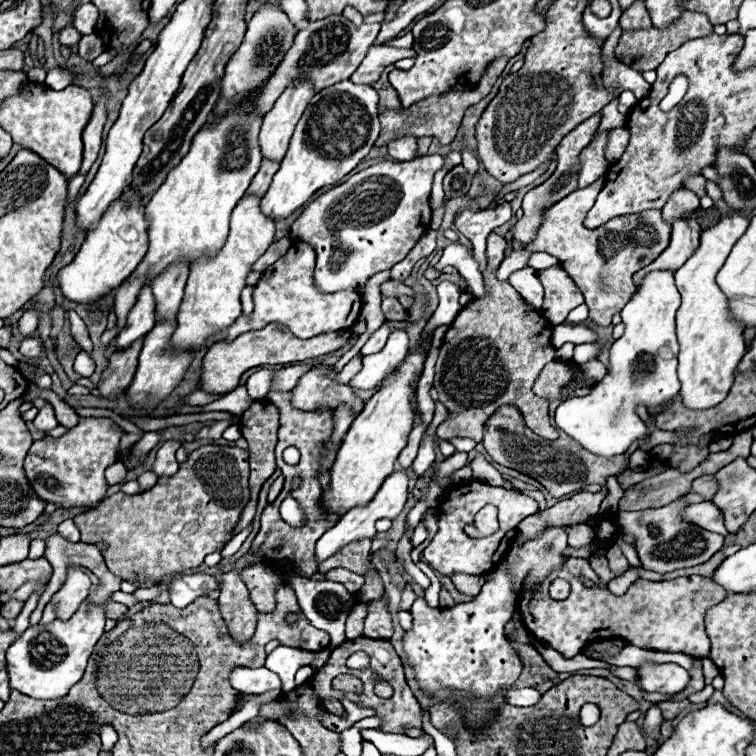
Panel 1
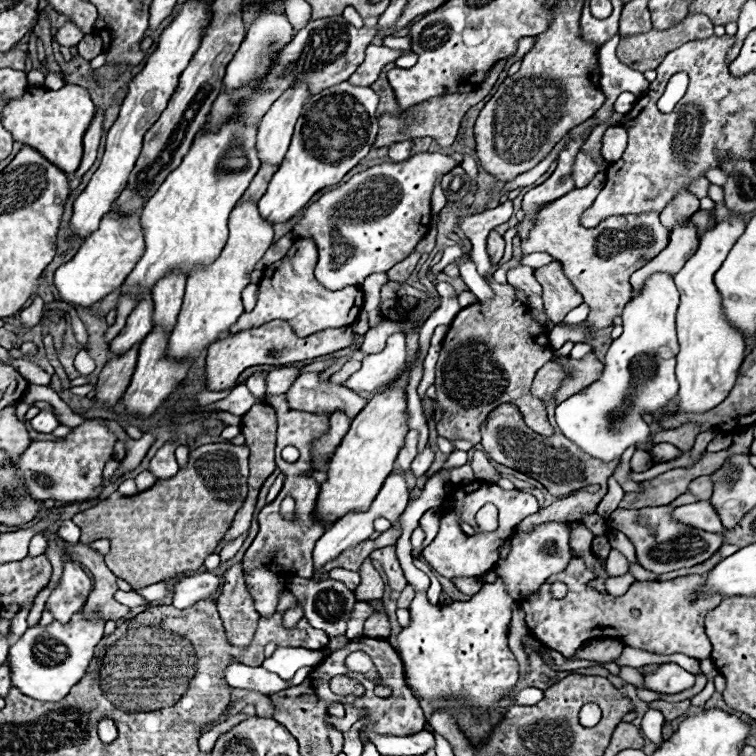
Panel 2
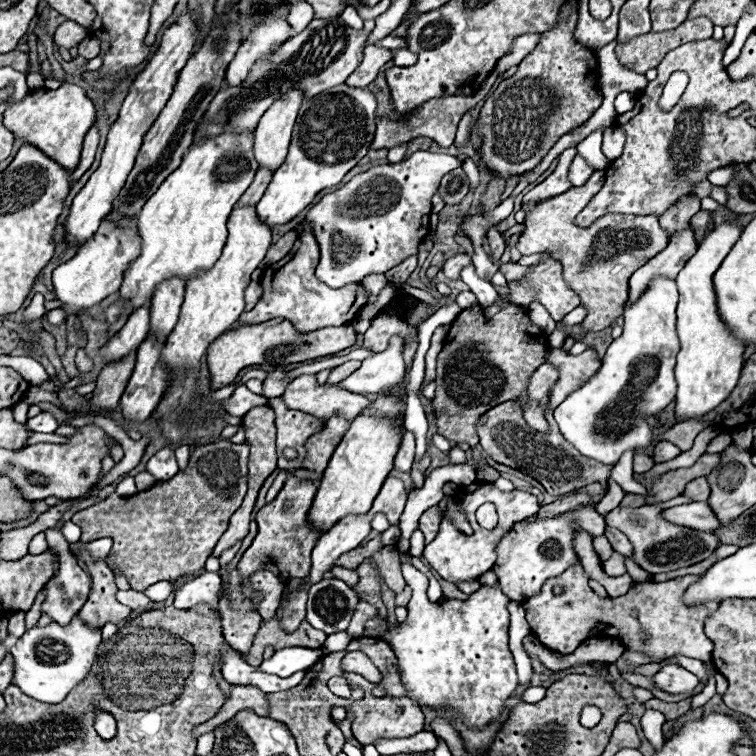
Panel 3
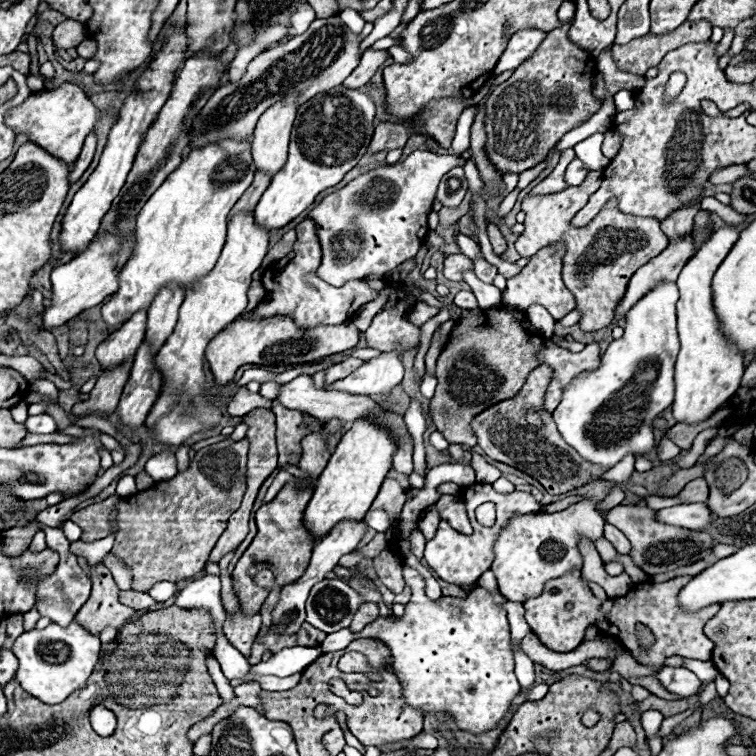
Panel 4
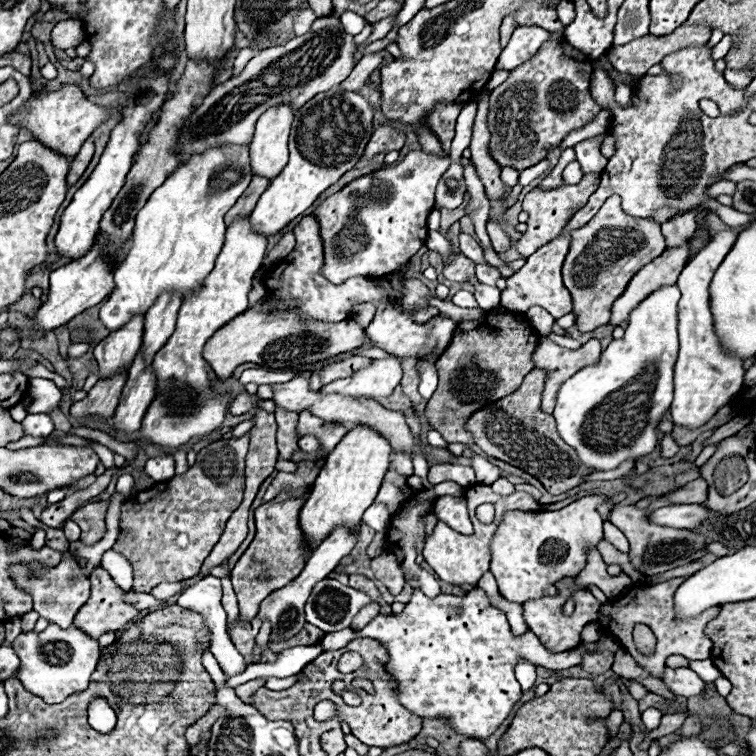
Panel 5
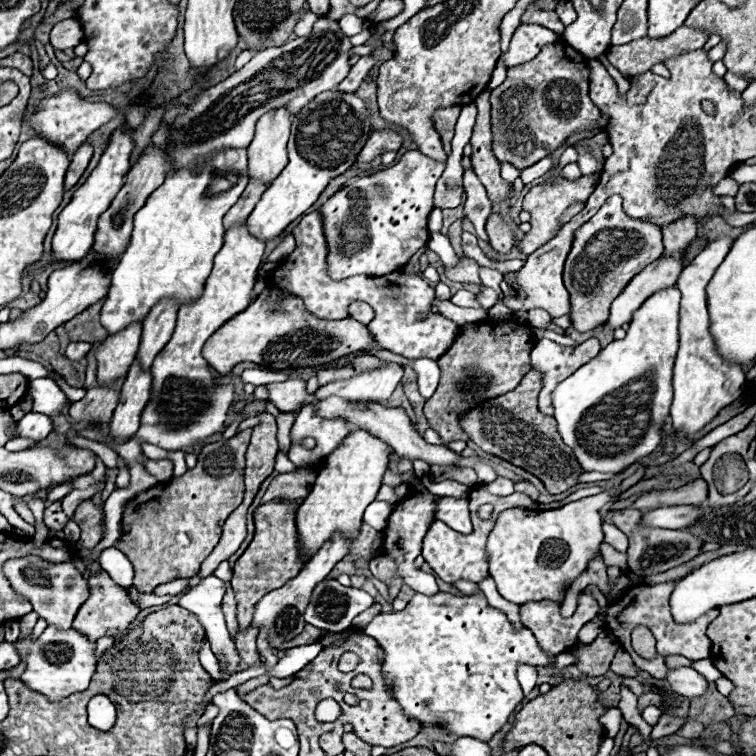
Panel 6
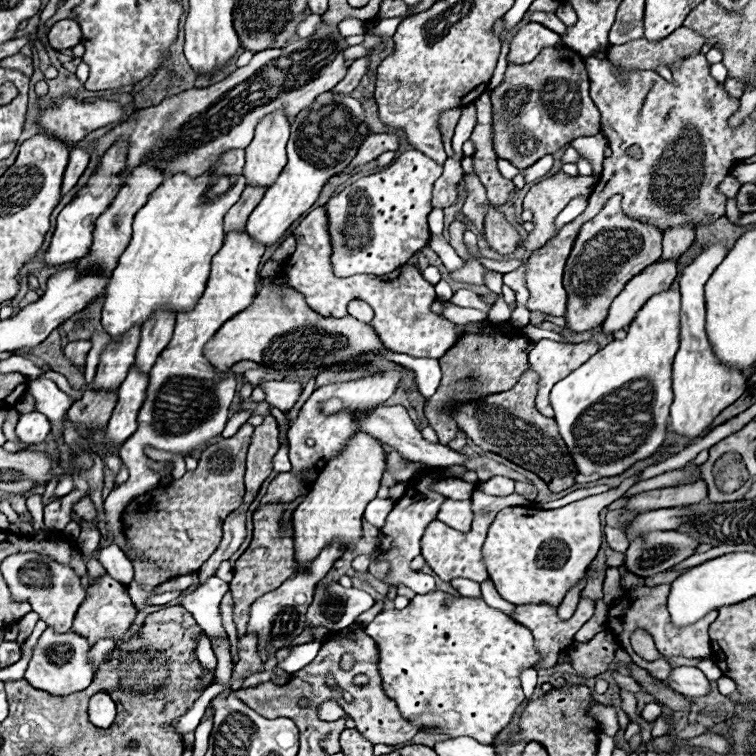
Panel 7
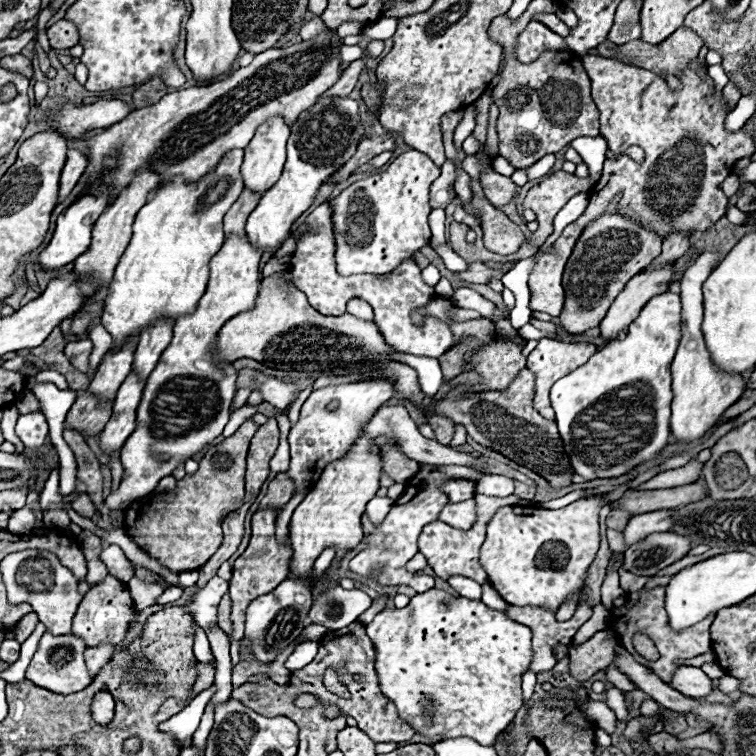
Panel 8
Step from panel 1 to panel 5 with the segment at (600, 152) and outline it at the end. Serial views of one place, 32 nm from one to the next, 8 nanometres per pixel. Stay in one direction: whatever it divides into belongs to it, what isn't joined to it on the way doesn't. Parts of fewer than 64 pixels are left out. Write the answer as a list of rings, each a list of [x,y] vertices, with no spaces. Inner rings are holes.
[[[570,162],[570,164],[564,168],[564,174],[562,174],[564,182],[570,182],[570,184],[580,182],[582,176],[584,176],[584,172],[580,170],[580,164],[578,164],[578,162]]]

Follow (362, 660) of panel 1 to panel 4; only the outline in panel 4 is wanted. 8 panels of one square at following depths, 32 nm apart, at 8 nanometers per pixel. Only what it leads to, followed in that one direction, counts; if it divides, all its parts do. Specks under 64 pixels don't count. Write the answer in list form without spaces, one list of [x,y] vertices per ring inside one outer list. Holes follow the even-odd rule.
[[[346,652],[342,658],[340,658],[340,664],[338,664],[340,670],[344,672],[364,672],[364,674],[370,674],[370,666],[366,662],[366,658],[358,652]]]

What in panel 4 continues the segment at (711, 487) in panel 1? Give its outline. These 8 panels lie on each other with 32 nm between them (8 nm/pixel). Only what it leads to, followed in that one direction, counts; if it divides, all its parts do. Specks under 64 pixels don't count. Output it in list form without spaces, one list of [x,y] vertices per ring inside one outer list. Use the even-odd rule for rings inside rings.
[[[696,478],[684,486],[682,492],[678,492],[674,498],[680,498],[682,502],[706,502],[708,498],[708,484],[704,478]]]

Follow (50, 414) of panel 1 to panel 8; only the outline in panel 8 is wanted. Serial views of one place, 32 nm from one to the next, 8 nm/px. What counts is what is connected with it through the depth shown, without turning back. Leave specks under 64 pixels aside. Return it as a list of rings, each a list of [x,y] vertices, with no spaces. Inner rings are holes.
[[[42,412],[22,414],[16,422],[16,434],[28,450],[38,450],[44,444],[46,436],[48,436],[46,416]]]

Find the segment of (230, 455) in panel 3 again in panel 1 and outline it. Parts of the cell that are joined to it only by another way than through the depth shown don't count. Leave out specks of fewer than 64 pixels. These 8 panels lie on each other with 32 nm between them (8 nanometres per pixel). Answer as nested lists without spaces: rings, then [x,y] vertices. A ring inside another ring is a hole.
[[[208,444],[194,450],[180,466],[178,474],[160,478],[152,490],[136,496],[122,492],[112,494],[96,508],[74,516],[74,524],[82,532],[80,542],[108,542],[108,550],[104,552],[106,566],[122,580],[132,582],[136,574],[142,574],[150,580],[164,580],[166,576],[172,576],[176,572],[198,568],[208,554],[224,548],[224,544],[230,540],[230,530],[234,528],[242,506],[246,506],[248,502],[248,496],[248,450],[242,450],[238,446]]]

